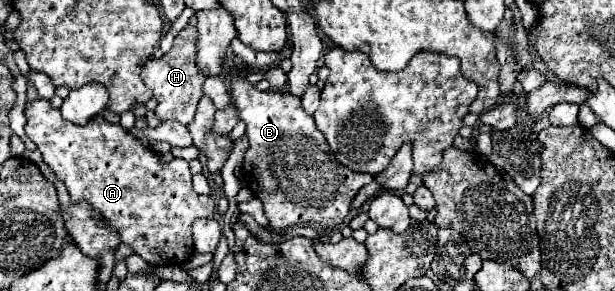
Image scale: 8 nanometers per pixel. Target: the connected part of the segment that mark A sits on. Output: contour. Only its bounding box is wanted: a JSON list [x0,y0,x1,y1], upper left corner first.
[25,99,215,267]

